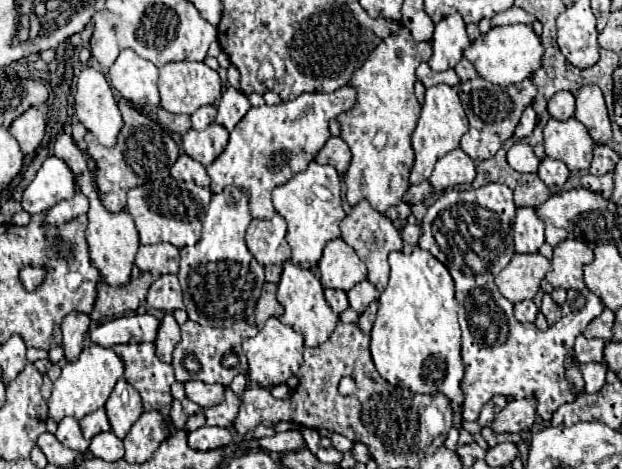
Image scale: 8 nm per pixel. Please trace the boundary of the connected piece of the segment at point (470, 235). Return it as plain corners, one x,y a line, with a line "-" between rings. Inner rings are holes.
486,184
476,190
446,190
426,212
422,220
420,248
432,252
452,274
456,284
456,300
460,304
458,318
462,328
462,360
466,374
462,378
462,416
466,422
476,422
482,406
496,394
524,398
536,396
538,416
550,420
552,414
566,402
574,400
570,392
564,362
572,354
574,338
602,314
604,304
588,288
568,290
570,322
558,322
546,332
534,324
522,324
512,314
512,304
500,294
494,284
496,274
506,268
514,256
512,220
514,220
512,190
506,184

